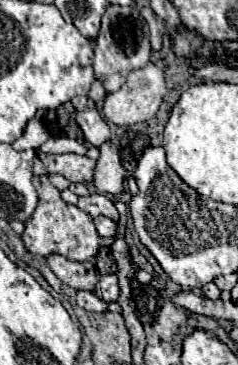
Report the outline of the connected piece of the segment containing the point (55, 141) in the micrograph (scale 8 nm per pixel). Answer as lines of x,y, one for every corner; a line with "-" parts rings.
51,137
47,143
41,145
41,151
45,151
45,153
77,153
77,155
85,155
87,147
77,143
75,139

